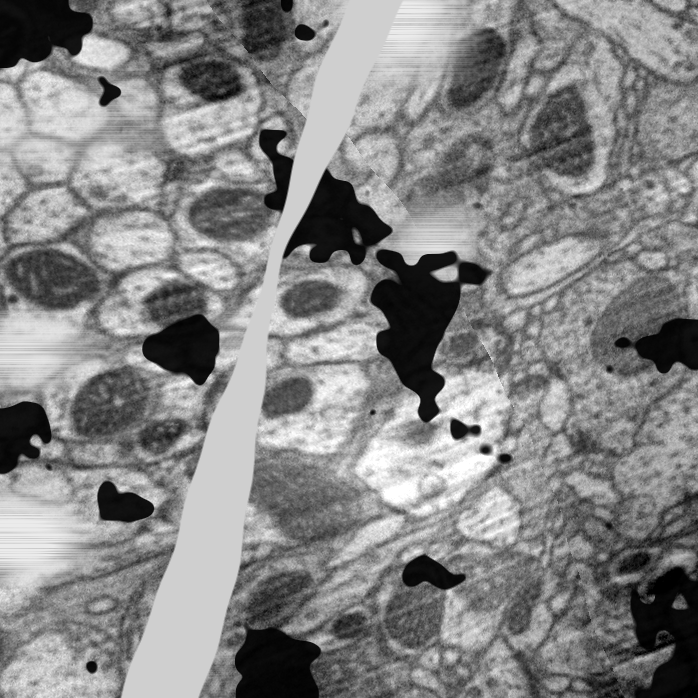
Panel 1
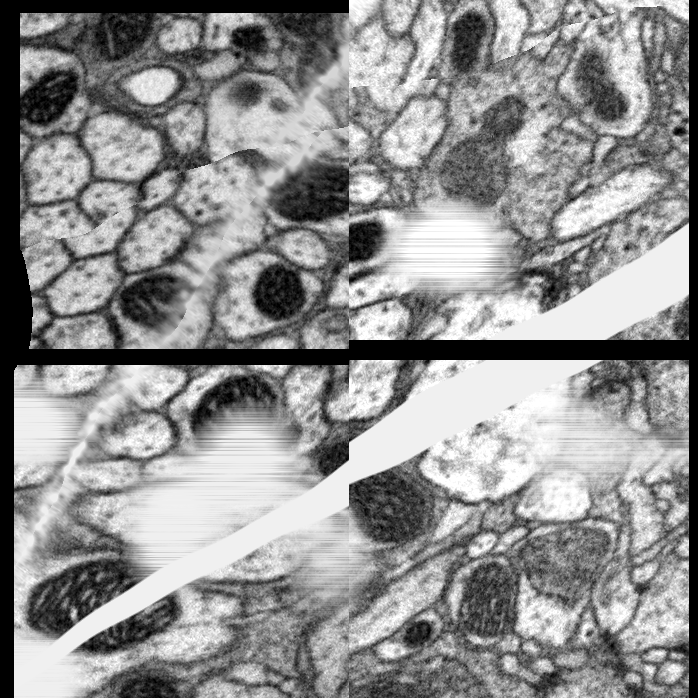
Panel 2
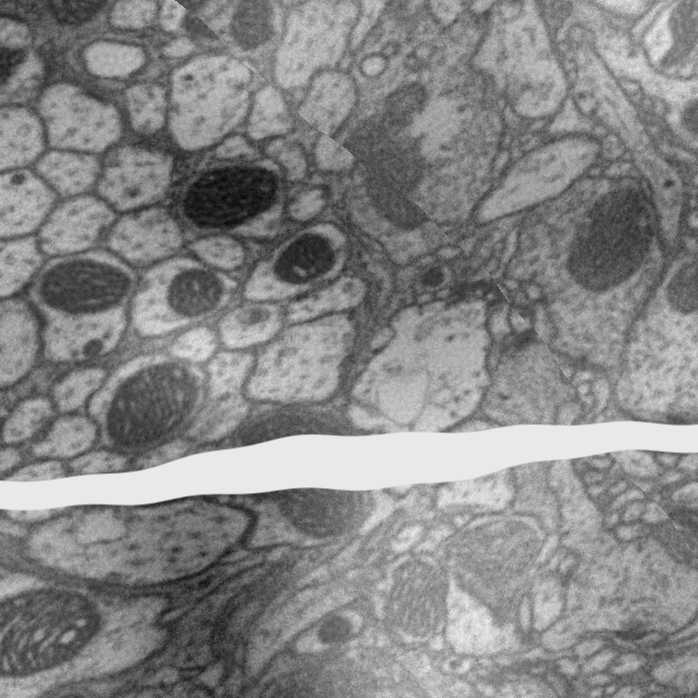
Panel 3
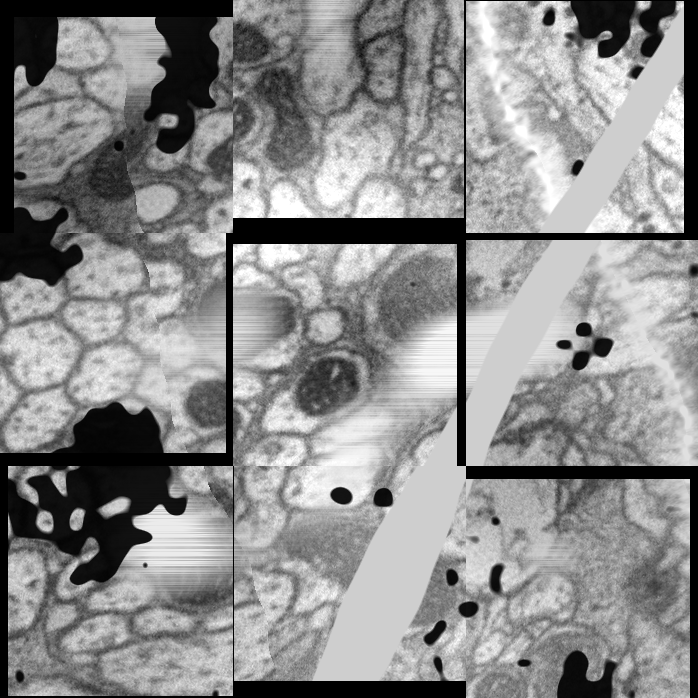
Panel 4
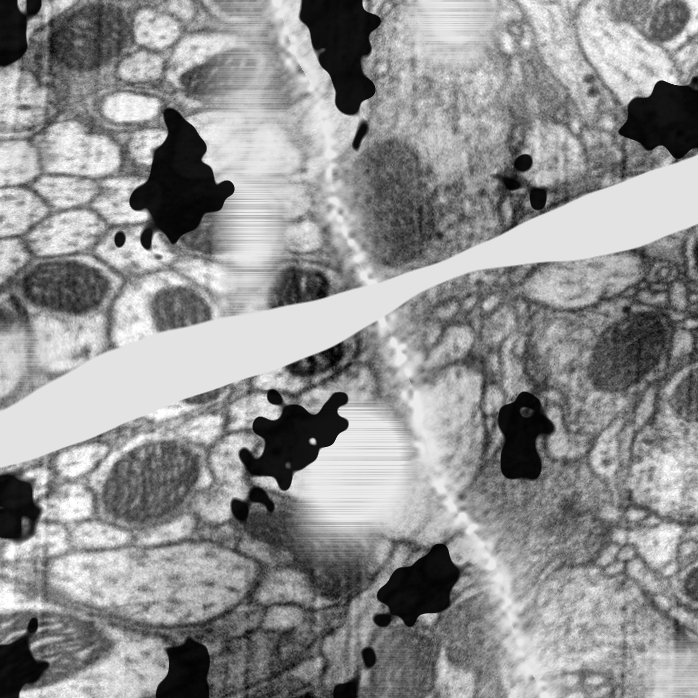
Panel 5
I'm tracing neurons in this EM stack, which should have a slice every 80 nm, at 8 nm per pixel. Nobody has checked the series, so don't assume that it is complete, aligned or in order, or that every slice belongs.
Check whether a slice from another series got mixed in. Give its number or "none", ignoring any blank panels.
none

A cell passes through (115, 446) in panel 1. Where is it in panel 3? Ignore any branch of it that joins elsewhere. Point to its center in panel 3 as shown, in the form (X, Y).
(175, 452)

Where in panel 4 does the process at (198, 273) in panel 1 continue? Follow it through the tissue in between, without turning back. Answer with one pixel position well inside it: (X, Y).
(242, 385)

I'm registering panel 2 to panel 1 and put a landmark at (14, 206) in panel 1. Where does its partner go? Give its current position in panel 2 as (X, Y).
(119, 236)

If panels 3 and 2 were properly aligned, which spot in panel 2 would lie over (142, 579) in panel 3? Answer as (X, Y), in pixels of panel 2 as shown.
(231, 575)

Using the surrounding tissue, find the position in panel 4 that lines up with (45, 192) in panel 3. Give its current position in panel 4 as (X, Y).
(65, 340)

